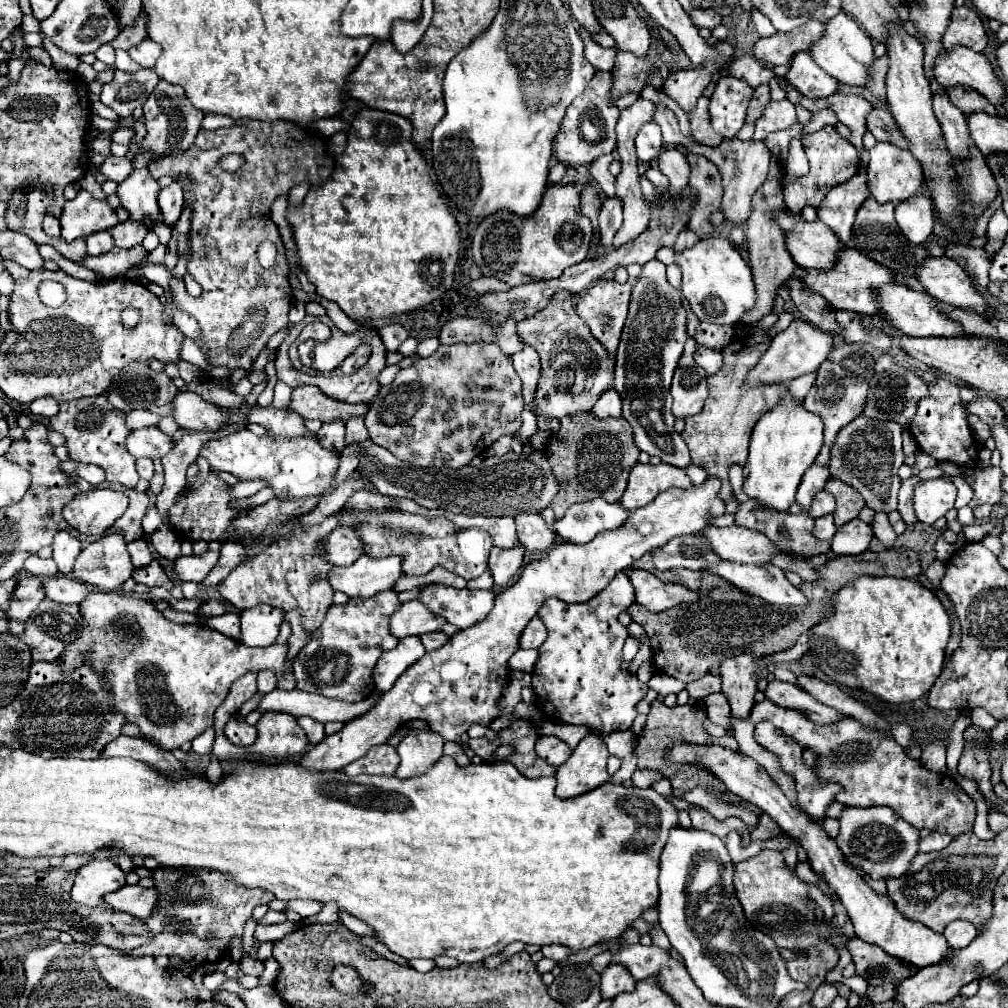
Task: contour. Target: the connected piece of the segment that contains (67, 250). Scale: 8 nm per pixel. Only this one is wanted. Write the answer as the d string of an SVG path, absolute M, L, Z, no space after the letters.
M41 233L39 239L43 239L43 243L53 245L63 257L67 257L67 259L71 259L75 263L79 263L87 255L85 253L85 239L75 239L71 243L65 243L61 237L47 237L45 233Z

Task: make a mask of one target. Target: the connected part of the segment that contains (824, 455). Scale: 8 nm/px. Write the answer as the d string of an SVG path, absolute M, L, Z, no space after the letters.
M837 343L833 355L827 357L825 365L821 365L821 369L817 371L817 381L811 387L811 391L807 393L803 407L811 413L817 413L825 425L825 441L823 441L823 449L817 455L817 463L827 465L829 463L829 453L831 447L835 443L837 433L851 423L855 417L859 417L863 413L865 407L865 399L867 399L867 389L869 389L869 379L875 375L873 371L873 349L869 349L867 345L857 345L857 343Z

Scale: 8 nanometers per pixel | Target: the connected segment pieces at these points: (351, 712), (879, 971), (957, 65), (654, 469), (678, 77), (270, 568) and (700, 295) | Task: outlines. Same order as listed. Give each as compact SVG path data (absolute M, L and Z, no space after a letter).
M273 689L267 693L259 705L261 713L267 711L283 711L293 717L313 717L315 721L327 723L327 721L341 721L347 723L363 713L367 713L375 703L379 701L379 693L373 697L367 697L359 703L349 703L349 701L339 701L339 699L329 699L321 697L317 693L303 693L297 689L285 691L285 689Z
M859 937L847 943L847 949L853 957L857 967L857 975L867 979L869 983L883 983L883 981L903 981L915 975L919 969L915 965L907 965L897 957L891 957L881 947L873 943L865 943Z
M953 49L947 55L939 55L935 61L935 79L943 87L971 87L981 93L995 107L1003 105L1007 99L1007 89L995 75L993 65L983 53L971 49Z
M637 463L631 469L627 489L621 497L621 505L633 511L651 503L665 489L671 489L671 487L687 489L689 485L691 485L691 479L687 477L685 469L679 469L667 463L657 463L657 465Z
M707 61L701 69L687 69L687 71L671 73L663 81L661 89L667 97L677 101L677 105L685 113L689 113L695 109L697 99L703 95L713 73L717 73L717 65L713 65L713 61Z
M335 515L325 519L321 525L315 525L309 529L295 525L289 539L281 539L281 541L269 545L253 561L247 561L247 563L239 565L237 569L233 569L225 577L225 583L219 585L221 597L225 601L233 603L239 611L251 609L261 603L279 607L283 611L283 619L291 625L291 637L287 639L289 663L293 663L293 659L301 651L301 647L321 627L325 613L331 607L333 589L329 589L329 581L325 581L325 577L333 565L325 565L325 561L321 557L319 541L321 541L321 537L325 537L325 533L331 533L333 529L337 529Z
M707 237L697 245L685 249L683 253L675 253L671 247L661 247L657 251L657 259L665 265L677 263L683 271L683 297L689 301L691 311L705 323L715 325L733 325L741 319L745 311L755 305L755 285L751 267L741 257L739 249L723 239L723 237Z

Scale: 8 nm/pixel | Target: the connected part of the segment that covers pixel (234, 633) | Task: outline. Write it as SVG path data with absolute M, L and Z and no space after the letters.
M225 613L225 615L219 615L219 617L209 617L205 621L209 627L225 633L227 637L235 637L239 639L239 615L237 613Z

